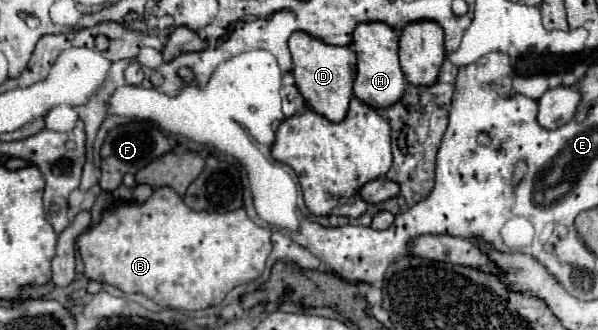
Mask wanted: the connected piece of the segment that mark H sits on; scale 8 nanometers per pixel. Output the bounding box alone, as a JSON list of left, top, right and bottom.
[352,22,404,108]

